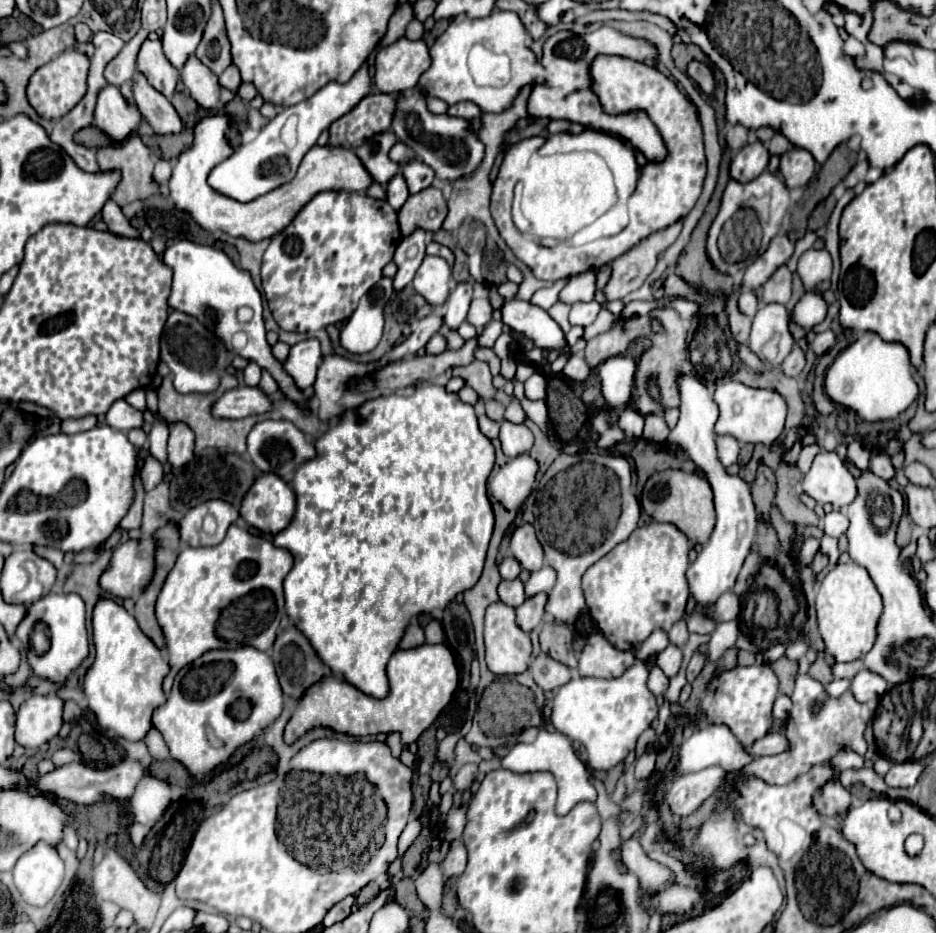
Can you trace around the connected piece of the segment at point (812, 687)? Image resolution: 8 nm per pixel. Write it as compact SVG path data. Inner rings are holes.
M800 673L796 677L796 687L792 693L792 711L786 719L786 731L784 737L790 743L788 751L782 751L780 755L770 757L756 757L752 763L744 765L742 769L736 769L730 773L728 781L734 779L762 779L768 785L786 785L792 779L796 779L802 773L808 773L814 765L822 761L830 761L840 751L856 751L864 757L866 753L866 741L864 741L864 729L874 717L874 713L868 709L866 703L858 703L852 695L852 691L846 691L838 699L832 699L826 695L824 685L812 679L808 673ZM814 705L820 707L818 713L814 713Z

